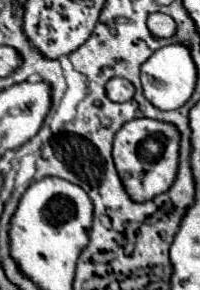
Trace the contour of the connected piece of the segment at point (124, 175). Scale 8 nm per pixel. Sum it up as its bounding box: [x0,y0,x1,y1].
[114,119,180,201]

